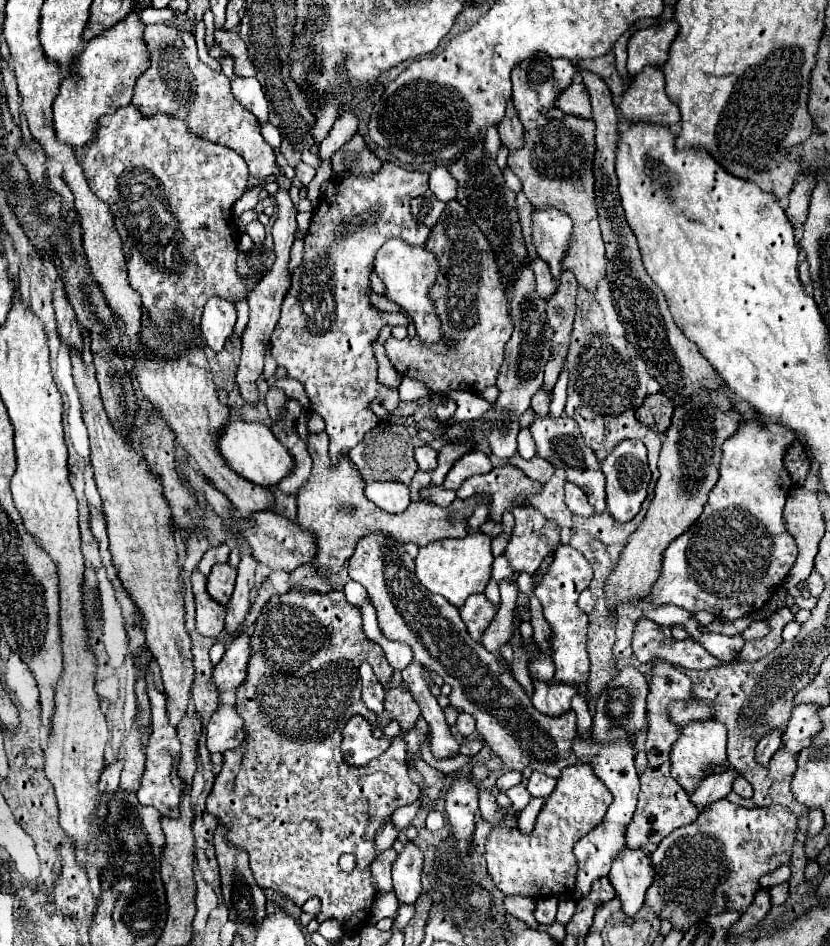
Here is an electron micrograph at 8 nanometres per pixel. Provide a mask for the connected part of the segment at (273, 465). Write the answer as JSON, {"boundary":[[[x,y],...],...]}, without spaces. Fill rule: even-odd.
{"boundary":[[[235,416],[219,436],[219,452],[223,452],[223,458],[227,460],[227,464],[231,464],[231,468],[235,468],[235,472],[263,488],[277,486],[295,468],[291,452],[273,436],[273,432],[265,424],[243,422]]]}

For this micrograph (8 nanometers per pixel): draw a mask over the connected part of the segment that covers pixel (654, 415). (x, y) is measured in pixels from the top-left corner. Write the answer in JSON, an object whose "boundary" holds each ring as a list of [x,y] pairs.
{"boundary":[[[663,392],[647,396],[637,412],[637,420],[659,434],[667,432],[671,416],[673,416],[673,404],[663,396]]]}

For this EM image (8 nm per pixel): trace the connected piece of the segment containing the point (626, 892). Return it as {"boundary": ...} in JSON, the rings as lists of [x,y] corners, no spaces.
{"boundary":[[[623,848],[623,852],[611,862],[609,880],[621,898],[621,910],[627,918],[633,918],[643,906],[645,892],[655,878],[655,868],[649,856],[637,848]]]}

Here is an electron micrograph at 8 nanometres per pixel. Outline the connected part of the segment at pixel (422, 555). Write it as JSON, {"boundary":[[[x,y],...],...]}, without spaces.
{"boundary":[[[469,532],[465,538],[445,538],[421,546],[415,558],[415,574],[429,592],[443,596],[455,608],[463,608],[467,596],[485,592],[485,586],[491,580],[493,560],[495,558],[491,554],[491,536]]]}

